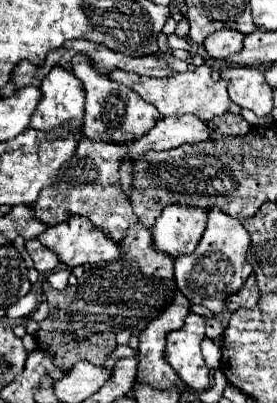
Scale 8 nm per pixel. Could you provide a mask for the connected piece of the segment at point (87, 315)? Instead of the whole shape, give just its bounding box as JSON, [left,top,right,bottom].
[35,223,175,369]

